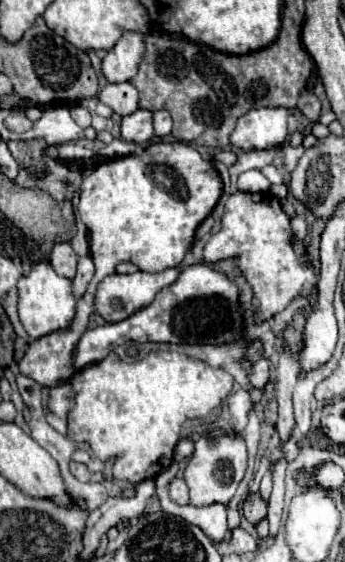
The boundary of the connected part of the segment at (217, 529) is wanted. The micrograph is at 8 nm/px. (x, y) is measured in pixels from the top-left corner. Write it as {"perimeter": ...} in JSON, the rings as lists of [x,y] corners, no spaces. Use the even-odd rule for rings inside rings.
{"perimeter":[[[172,461],[172,465],[156,477],[156,497],[162,505],[162,511],[176,515],[176,517],[182,517],[184,521],[188,521],[192,525],[198,525],[212,541],[220,541],[228,531],[226,505],[212,503],[210,507],[192,507],[192,505],[182,507],[182,505],[174,503],[168,495],[168,485],[176,477],[178,470],[179,463]]]}

